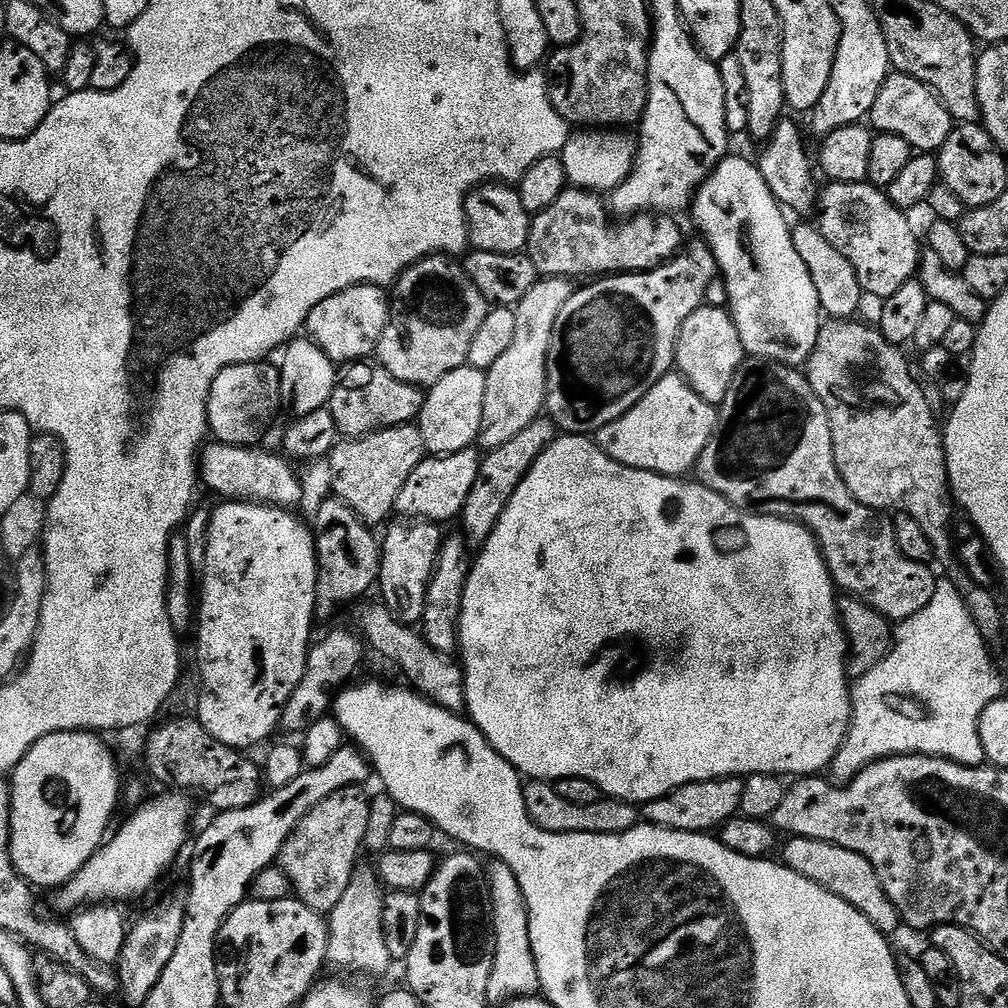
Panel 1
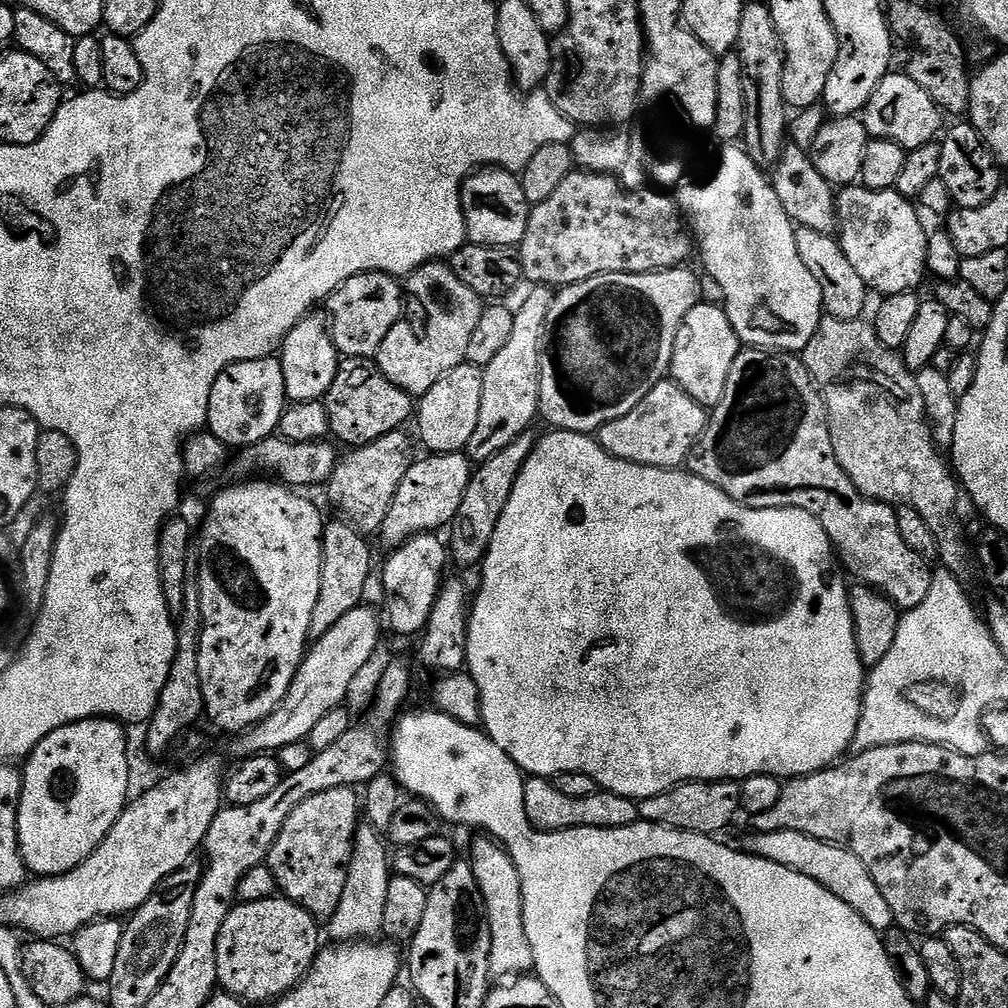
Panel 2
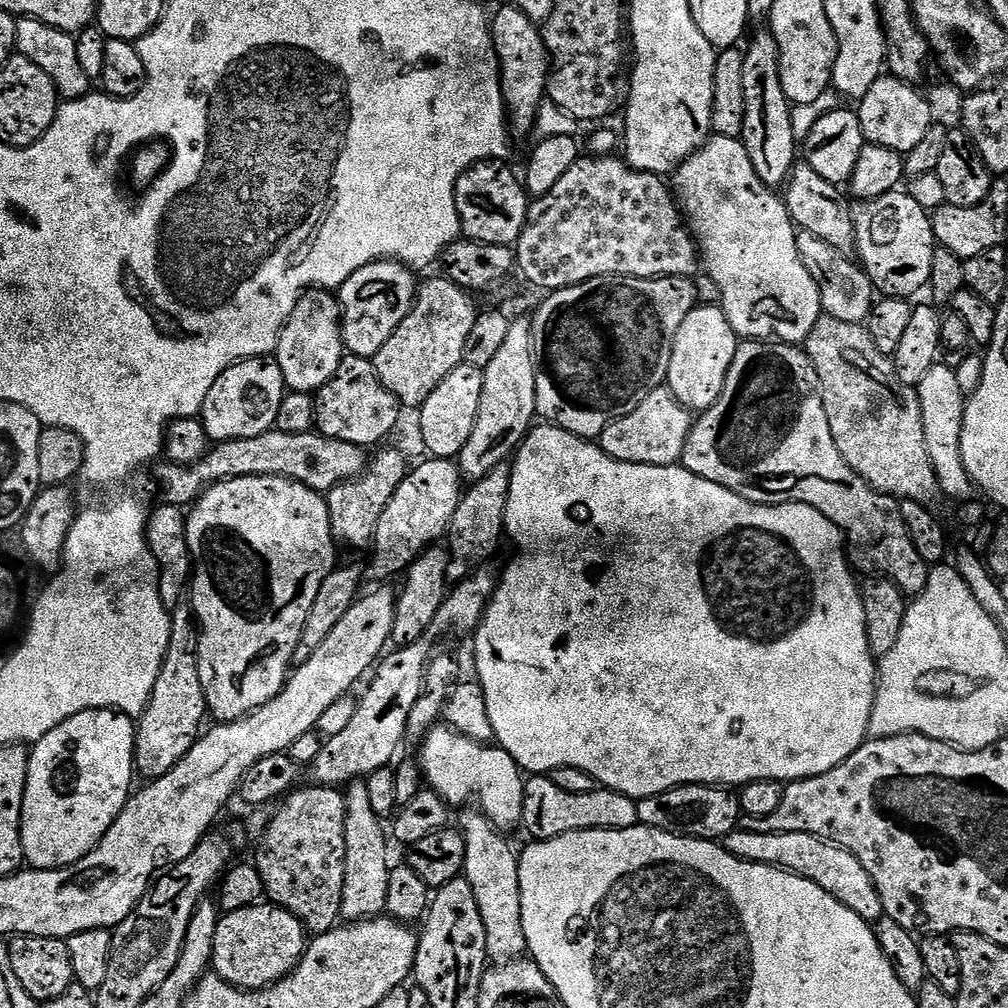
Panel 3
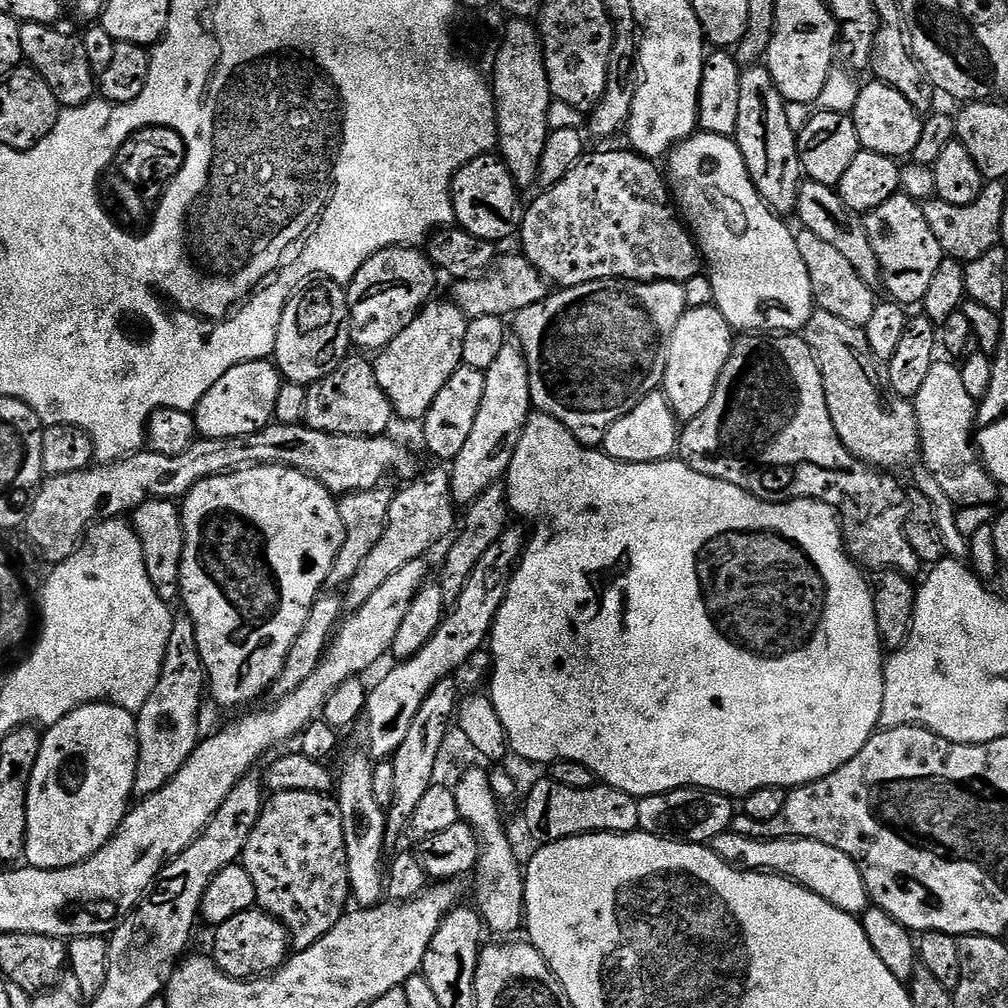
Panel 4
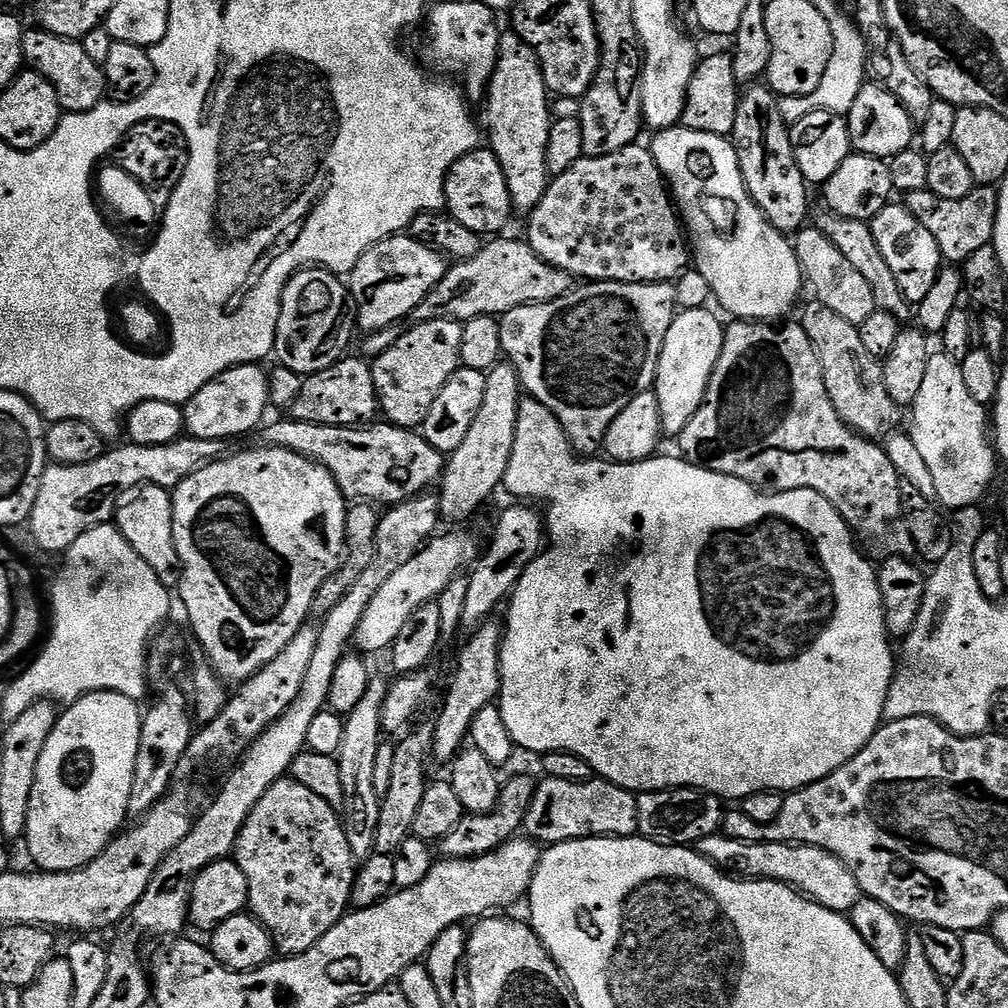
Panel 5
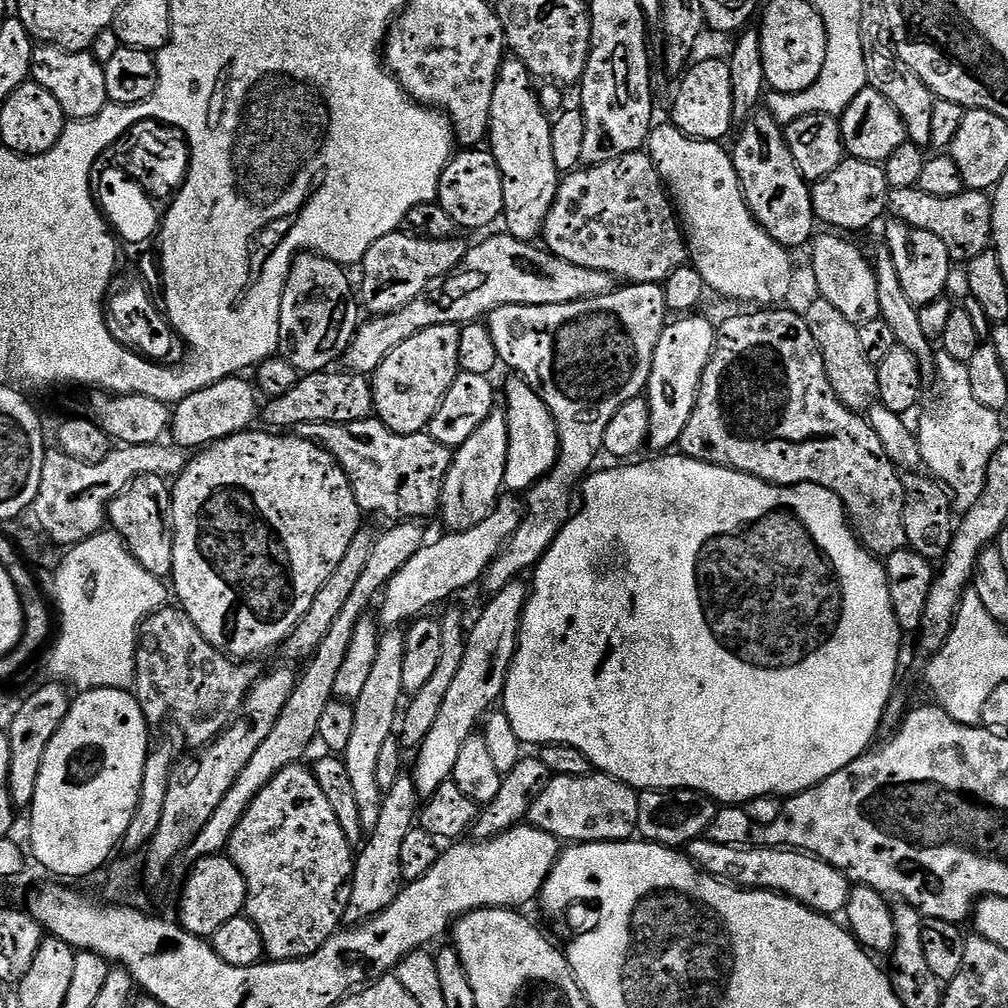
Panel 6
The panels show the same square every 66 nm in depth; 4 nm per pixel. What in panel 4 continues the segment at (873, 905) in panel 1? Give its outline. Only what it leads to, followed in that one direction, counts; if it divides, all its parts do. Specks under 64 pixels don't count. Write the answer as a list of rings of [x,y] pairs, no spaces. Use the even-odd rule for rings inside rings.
[[[726,831],[718,834],[710,845],[731,868],[742,868],[749,872],[771,872],[785,876],[795,884],[801,884],[806,890],[818,894],[830,906],[859,917],[870,906],[866,882],[858,866],[842,850],[826,846],[826,842],[817,840],[750,840],[739,836],[737,832]]]

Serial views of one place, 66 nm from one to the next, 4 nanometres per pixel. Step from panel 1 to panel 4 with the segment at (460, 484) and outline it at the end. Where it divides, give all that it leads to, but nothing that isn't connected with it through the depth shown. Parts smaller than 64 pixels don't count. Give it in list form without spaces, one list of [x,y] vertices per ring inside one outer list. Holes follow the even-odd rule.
[[[436,467],[440,468],[432,468],[420,477],[417,475],[409,479],[405,483],[409,484],[393,495],[390,514],[386,518],[382,538],[378,538],[378,546],[370,550],[370,555],[366,557],[366,562],[362,562],[358,574],[354,574],[354,578],[350,578],[350,582],[343,589],[345,613],[351,614],[366,606],[366,601],[392,575],[398,574],[402,566],[425,559],[429,555],[427,552],[435,544],[443,545],[453,535],[454,525],[458,520],[458,508],[452,498],[452,478],[447,467]]]

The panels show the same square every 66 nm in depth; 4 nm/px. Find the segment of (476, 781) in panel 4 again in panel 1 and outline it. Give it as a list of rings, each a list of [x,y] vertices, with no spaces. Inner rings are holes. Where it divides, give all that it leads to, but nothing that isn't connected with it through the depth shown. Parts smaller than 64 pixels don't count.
[[[493,859],[487,865],[488,889],[492,899],[492,929],[494,930],[494,966],[490,970],[490,982],[486,986],[489,1005],[507,1005],[519,996],[534,996],[541,991],[538,978],[538,962],[534,958],[534,946],[530,946],[530,918],[522,886],[501,860]]]

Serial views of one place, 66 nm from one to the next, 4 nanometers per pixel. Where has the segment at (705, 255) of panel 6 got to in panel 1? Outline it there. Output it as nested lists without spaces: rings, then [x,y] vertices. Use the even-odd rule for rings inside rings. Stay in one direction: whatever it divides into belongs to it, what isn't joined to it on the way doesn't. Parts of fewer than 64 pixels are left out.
[[[735,154],[725,156],[701,184],[690,205],[691,212],[700,227],[699,235],[711,246],[719,275],[726,282],[728,308],[745,353],[752,358],[788,364],[791,368],[807,365],[822,323],[818,290],[814,290],[814,278],[810,278],[806,262],[802,262],[798,250],[794,250],[792,228],[785,209],[767,188],[757,165]]]

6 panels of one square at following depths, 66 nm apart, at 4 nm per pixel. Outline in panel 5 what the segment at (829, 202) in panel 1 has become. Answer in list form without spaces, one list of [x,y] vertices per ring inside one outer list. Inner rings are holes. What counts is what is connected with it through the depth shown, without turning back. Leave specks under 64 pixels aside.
[[[890,202],[870,223],[874,242],[878,242],[878,250],[882,250],[890,270],[894,270],[894,278],[898,278],[898,286],[902,286],[902,294],[909,304],[919,306],[930,286],[934,286],[942,267],[940,247],[934,234],[930,234],[914,214],[910,214],[903,202]]]

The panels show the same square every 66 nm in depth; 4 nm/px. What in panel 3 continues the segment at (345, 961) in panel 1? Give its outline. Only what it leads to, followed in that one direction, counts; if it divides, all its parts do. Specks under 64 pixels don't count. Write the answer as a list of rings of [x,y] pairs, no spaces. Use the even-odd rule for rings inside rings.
[[[363,782],[347,785],[343,793],[346,802],[346,874],[342,886],[340,914],[348,922],[374,920],[386,909],[386,886],[390,882],[390,836],[386,831],[385,821],[374,814],[370,793]]]

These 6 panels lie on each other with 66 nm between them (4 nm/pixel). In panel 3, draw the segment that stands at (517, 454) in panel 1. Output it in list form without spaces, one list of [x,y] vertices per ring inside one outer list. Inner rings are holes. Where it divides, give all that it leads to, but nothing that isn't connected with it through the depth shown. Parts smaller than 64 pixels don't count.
[[[511,463],[499,464],[482,479],[471,481],[461,495],[458,510],[454,510],[454,518],[450,518],[446,537],[449,581],[464,580],[477,568],[487,565],[491,561],[488,559],[495,554],[500,539],[502,541],[505,539],[504,519],[506,518],[506,502],[510,498],[511,477]]]

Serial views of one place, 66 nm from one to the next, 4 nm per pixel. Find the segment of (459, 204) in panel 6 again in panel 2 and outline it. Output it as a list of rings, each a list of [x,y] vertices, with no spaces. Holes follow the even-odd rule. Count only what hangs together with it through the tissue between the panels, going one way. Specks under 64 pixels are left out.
[[[491,166],[473,172],[460,188],[460,205],[468,231],[467,243],[512,250],[522,242],[530,206],[517,173]]]

